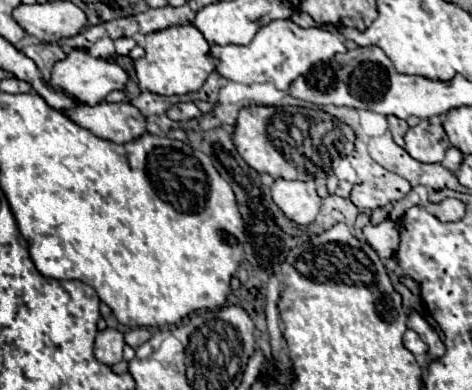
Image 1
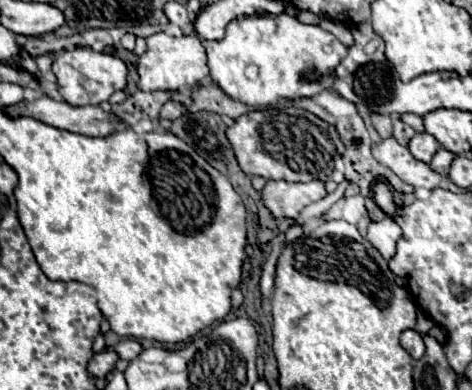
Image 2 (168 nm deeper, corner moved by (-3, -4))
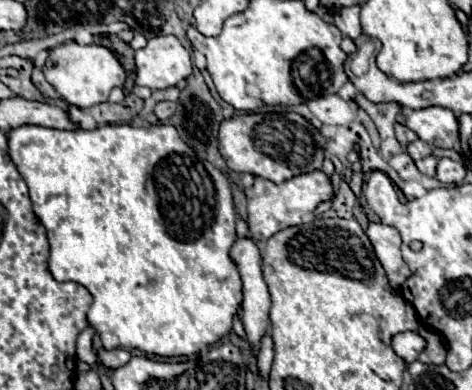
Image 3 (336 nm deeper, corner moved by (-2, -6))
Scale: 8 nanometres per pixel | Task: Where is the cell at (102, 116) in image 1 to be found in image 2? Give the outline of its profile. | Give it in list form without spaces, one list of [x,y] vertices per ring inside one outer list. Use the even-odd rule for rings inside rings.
[[[49,96],[37,98],[33,102],[23,100],[21,104],[13,104],[3,108],[7,116],[29,116],[49,126],[77,132],[83,136],[107,136],[115,132],[115,124],[119,122],[111,112],[99,106],[71,106],[67,102],[57,102]]]

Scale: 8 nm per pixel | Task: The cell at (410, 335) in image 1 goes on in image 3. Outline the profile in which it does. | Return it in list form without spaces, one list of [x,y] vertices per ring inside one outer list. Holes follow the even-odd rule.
[[[402,332],[392,338],[394,352],[400,358],[404,358],[406,364],[414,362],[418,358],[418,354],[424,350],[424,346],[426,346],[426,340],[418,332]]]

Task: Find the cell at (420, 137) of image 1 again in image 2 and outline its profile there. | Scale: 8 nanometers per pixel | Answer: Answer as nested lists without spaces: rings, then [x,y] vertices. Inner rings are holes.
[[[427,132],[415,134],[415,136],[411,138],[411,142],[409,142],[411,154],[413,154],[417,160],[421,160],[421,162],[429,162],[439,148],[441,148],[441,144],[439,144],[431,134],[427,134]]]

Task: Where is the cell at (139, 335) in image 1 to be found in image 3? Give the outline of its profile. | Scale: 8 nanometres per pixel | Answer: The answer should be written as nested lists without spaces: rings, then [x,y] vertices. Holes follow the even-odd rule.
[[[100,348],[96,354],[100,356],[102,364],[108,366],[108,368],[112,368],[112,370],[124,366],[124,364],[132,358],[132,354],[130,354],[128,350],[124,350],[124,348],[114,348],[114,350],[104,350],[104,348]]]

